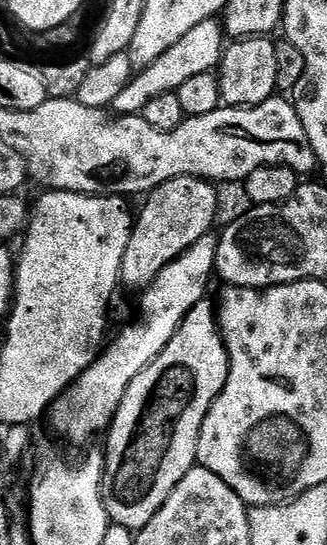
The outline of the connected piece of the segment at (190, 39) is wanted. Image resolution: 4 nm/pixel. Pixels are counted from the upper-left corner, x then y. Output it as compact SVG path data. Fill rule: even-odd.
M214 19L201 22L201 26L193 26L193 30L189 30L189 34L185 34L185 38L177 42L177 46L169 46L169 50L165 50L165 54L161 54L157 62L153 62L148 68L136 71L129 86L125 86L121 94L117 94L113 105L114 111L121 116L142 113L144 106L150 100L166 92L178 92L179 88L185 86L185 82L189 82L189 78L194 78L196 74L215 72L220 60L223 59L225 47L225 39L223 40L225 28L222 23L221 25L219 23L218 19Z

